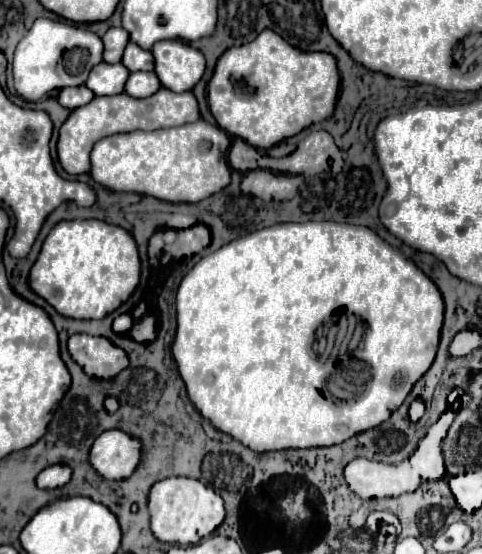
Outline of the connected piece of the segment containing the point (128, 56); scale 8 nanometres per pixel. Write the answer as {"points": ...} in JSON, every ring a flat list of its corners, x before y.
{"points":[[128,42,126,50,124,50,122,64,124,64,130,72,138,72,138,70,154,70,154,56,152,56,152,52,142,50,138,44]]}

